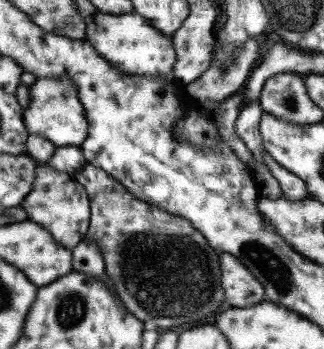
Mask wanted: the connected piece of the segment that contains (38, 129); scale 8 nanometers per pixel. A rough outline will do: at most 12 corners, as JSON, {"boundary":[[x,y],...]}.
{"boundary":[[74,82],[28,86],[22,121],[54,147],[78,147],[87,121]]}

